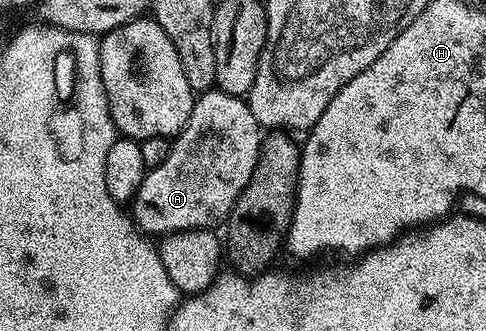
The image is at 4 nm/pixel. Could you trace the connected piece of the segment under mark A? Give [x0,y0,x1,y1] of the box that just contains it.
[129,89,263,237]

